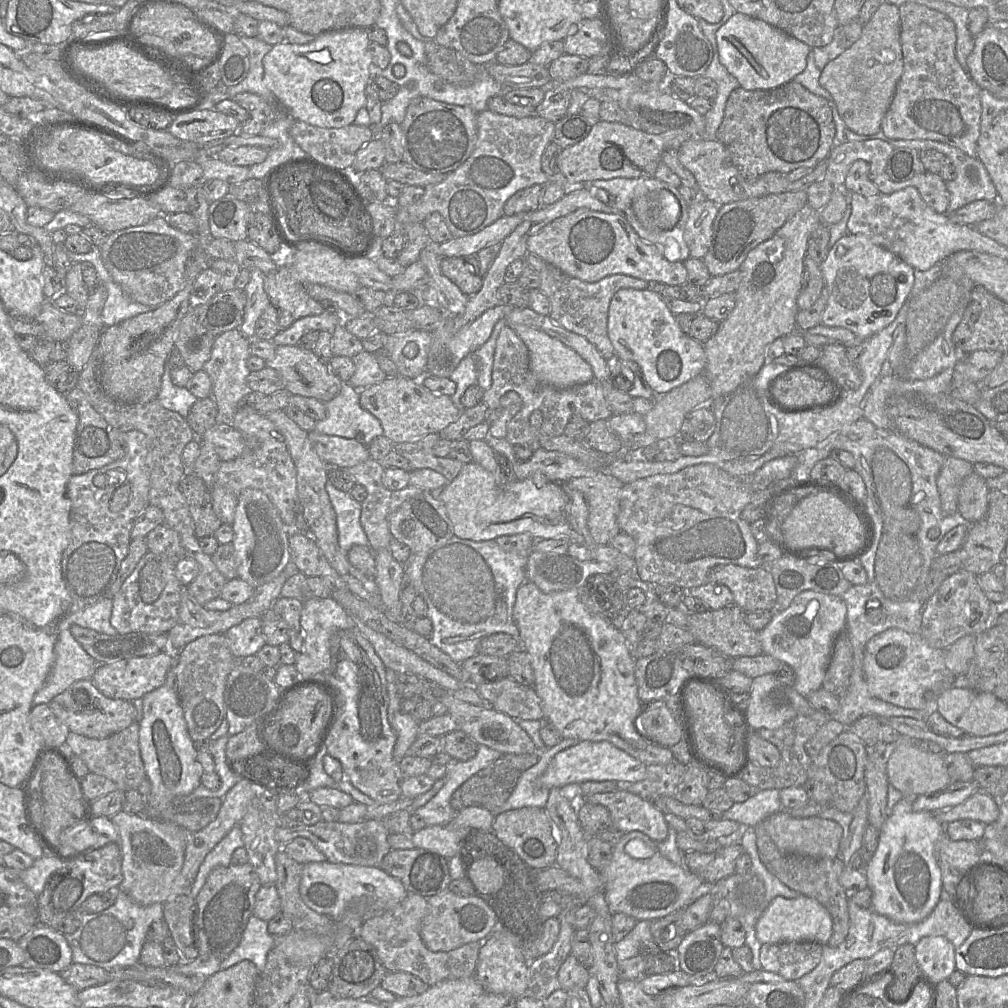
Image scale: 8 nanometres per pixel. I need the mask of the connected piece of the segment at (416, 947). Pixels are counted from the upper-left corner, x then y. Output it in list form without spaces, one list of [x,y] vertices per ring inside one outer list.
[[[408,893],[406,898],[394,908],[366,919],[357,935],[374,946],[389,972],[410,973],[429,986],[444,980],[474,977],[481,943],[471,942],[447,952],[429,950],[420,936],[421,922],[427,913],[427,899],[414,893]]]

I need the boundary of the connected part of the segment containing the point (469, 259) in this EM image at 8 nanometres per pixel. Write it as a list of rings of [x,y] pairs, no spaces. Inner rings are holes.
[[[477,255],[441,257],[440,269],[467,296],[476,294],[482,287],[483,277]]]

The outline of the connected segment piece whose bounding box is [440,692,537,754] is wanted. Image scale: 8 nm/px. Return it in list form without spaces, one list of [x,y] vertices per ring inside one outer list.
[[[446,692],[441,700],[447,707],[448,713],[457,724],[457,730],[465,732],[478,745],[485,745],[502,754],[531,754],[537,748],[529,735],[520,727],[515,719],[507,714],[496,711],[491,706],[476,706],[459,700]]]

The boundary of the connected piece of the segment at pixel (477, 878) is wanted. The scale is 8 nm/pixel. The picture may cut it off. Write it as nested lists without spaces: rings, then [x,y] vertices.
[[[491,857],[472,862],[466,871],[476,893],[491,895],[503,886],[504,869]]]

